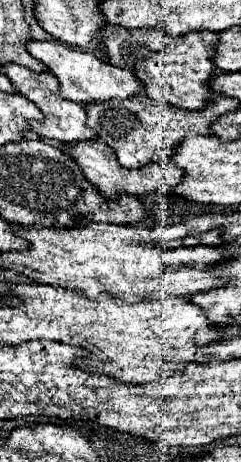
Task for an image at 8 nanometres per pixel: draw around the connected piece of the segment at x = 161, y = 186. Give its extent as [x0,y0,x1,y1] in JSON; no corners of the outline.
[69,140,185,200]

